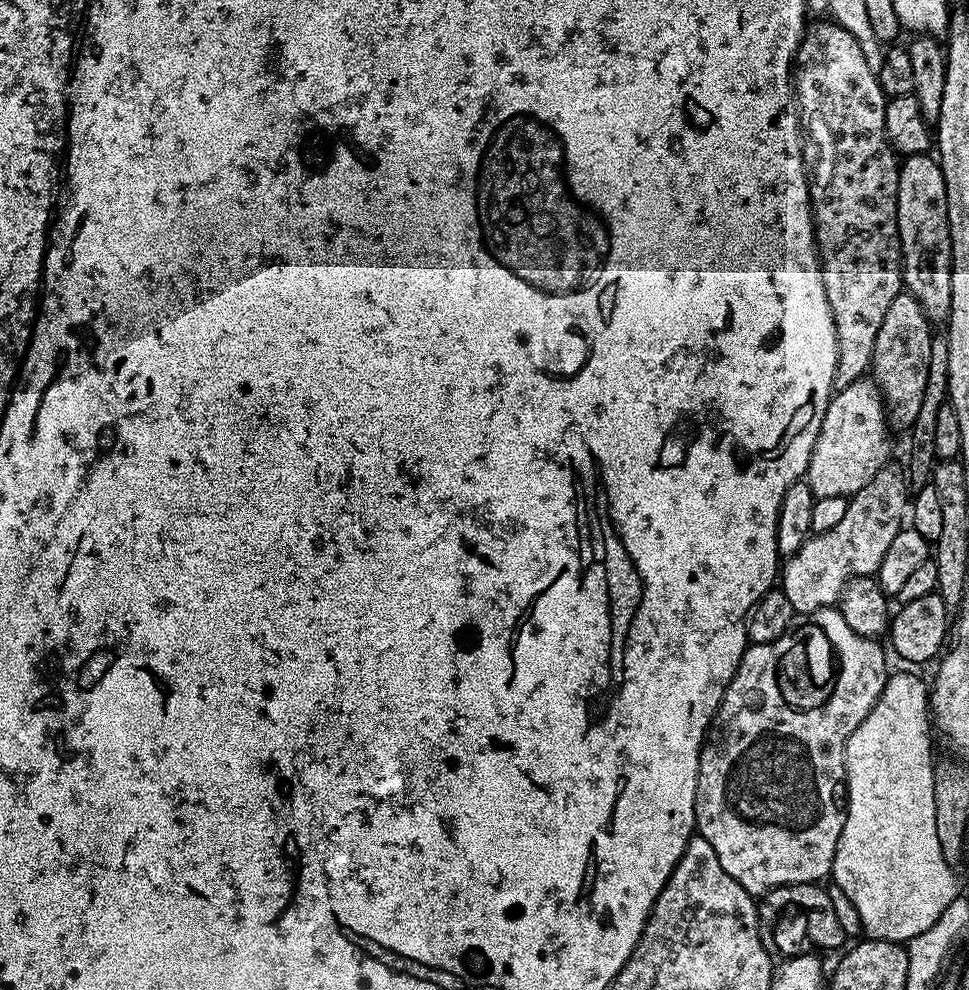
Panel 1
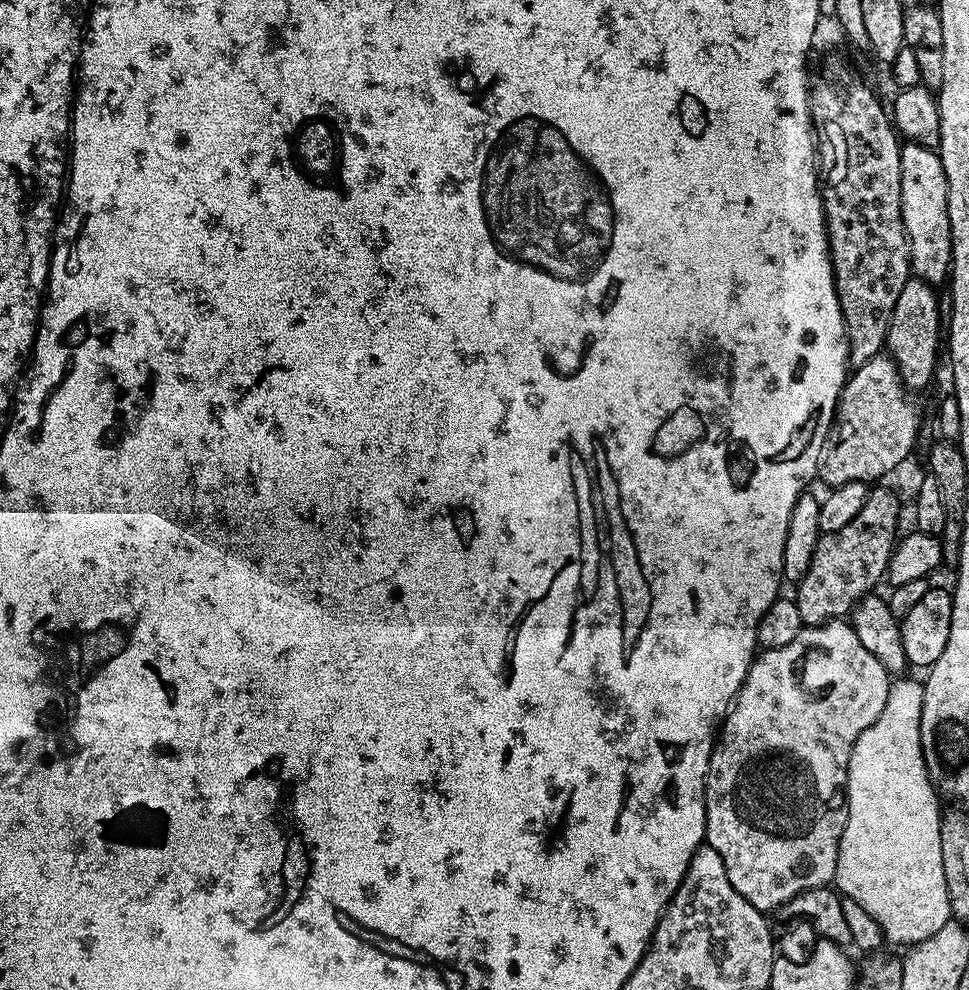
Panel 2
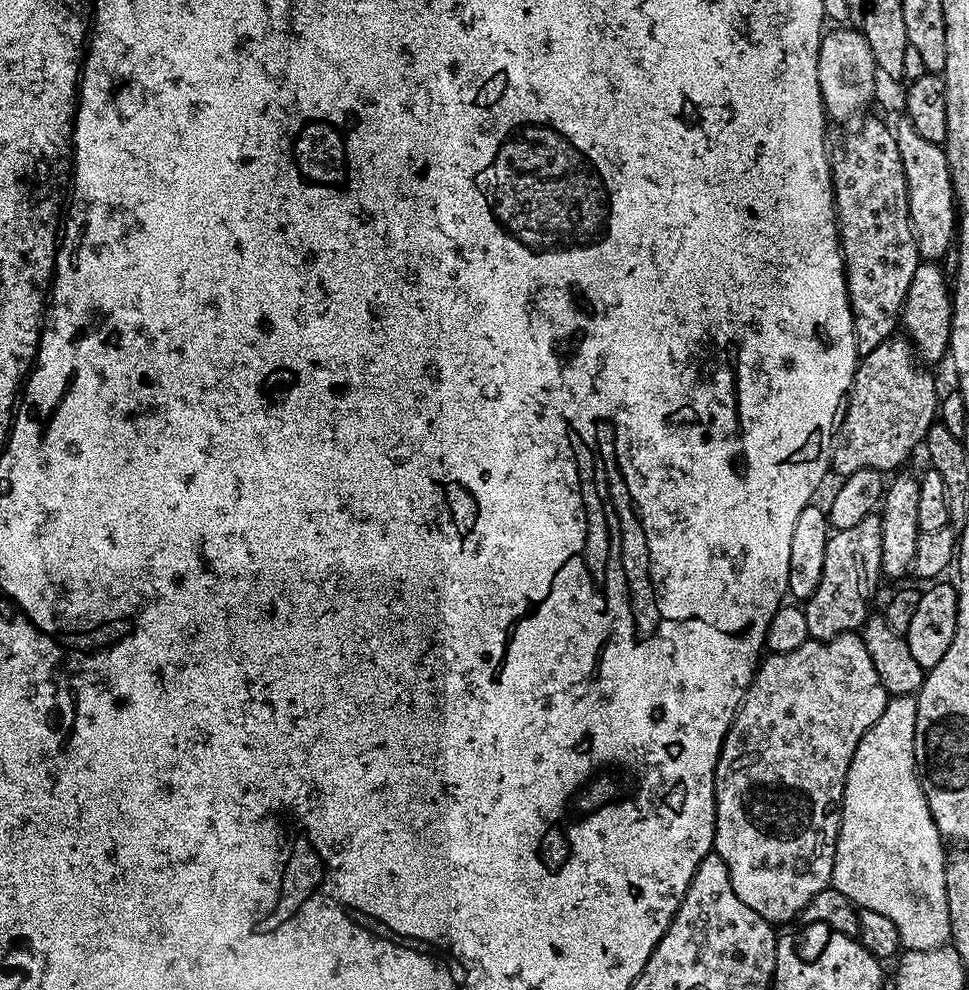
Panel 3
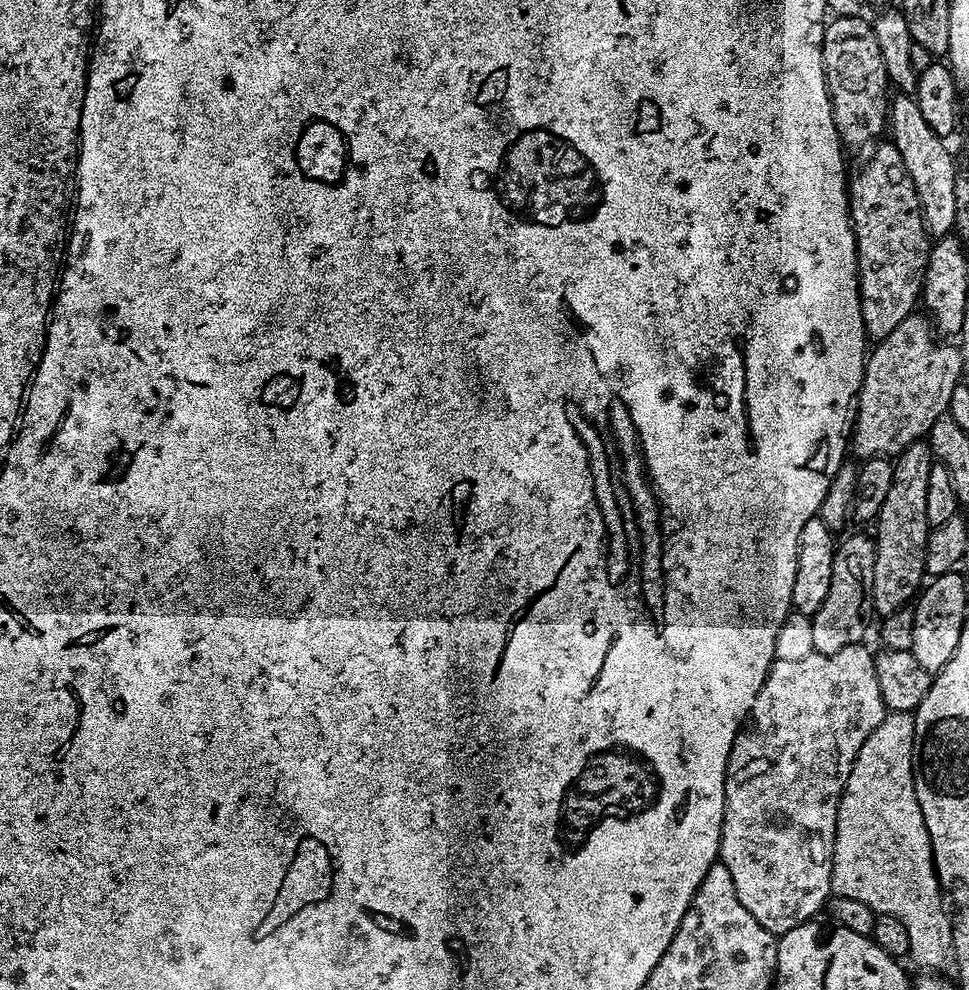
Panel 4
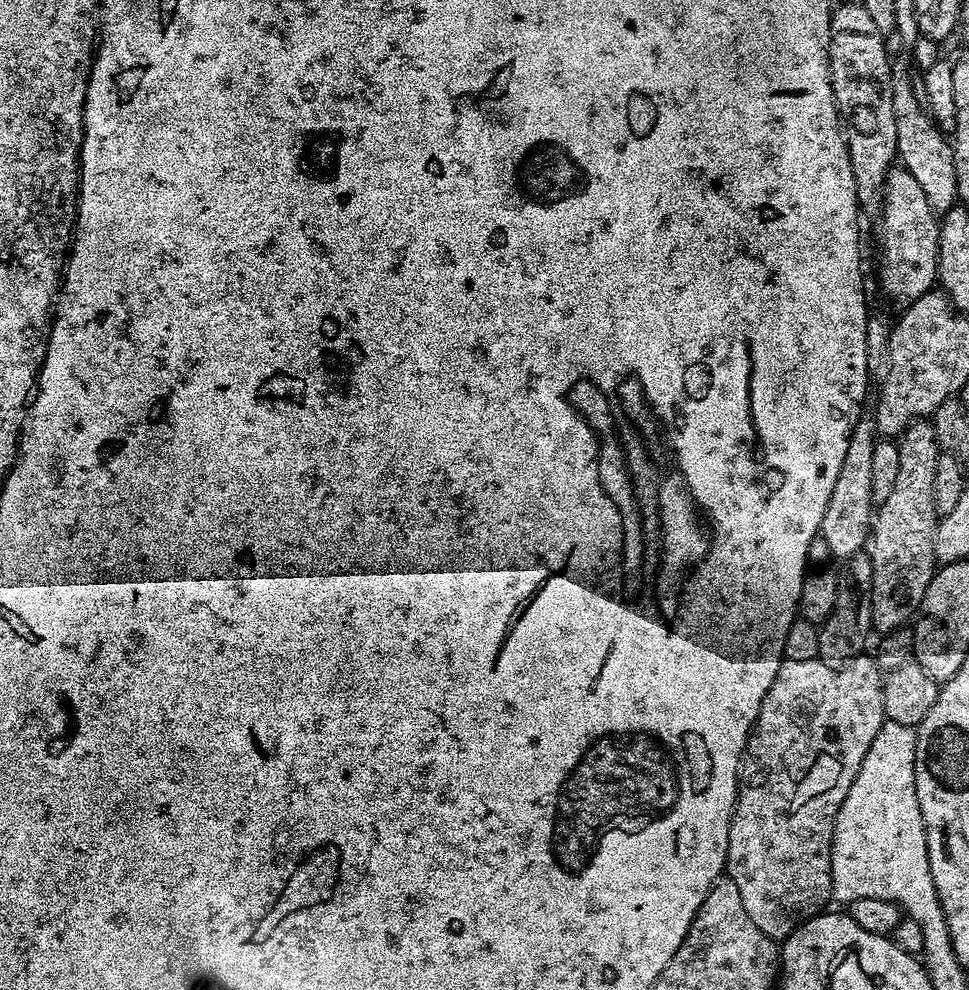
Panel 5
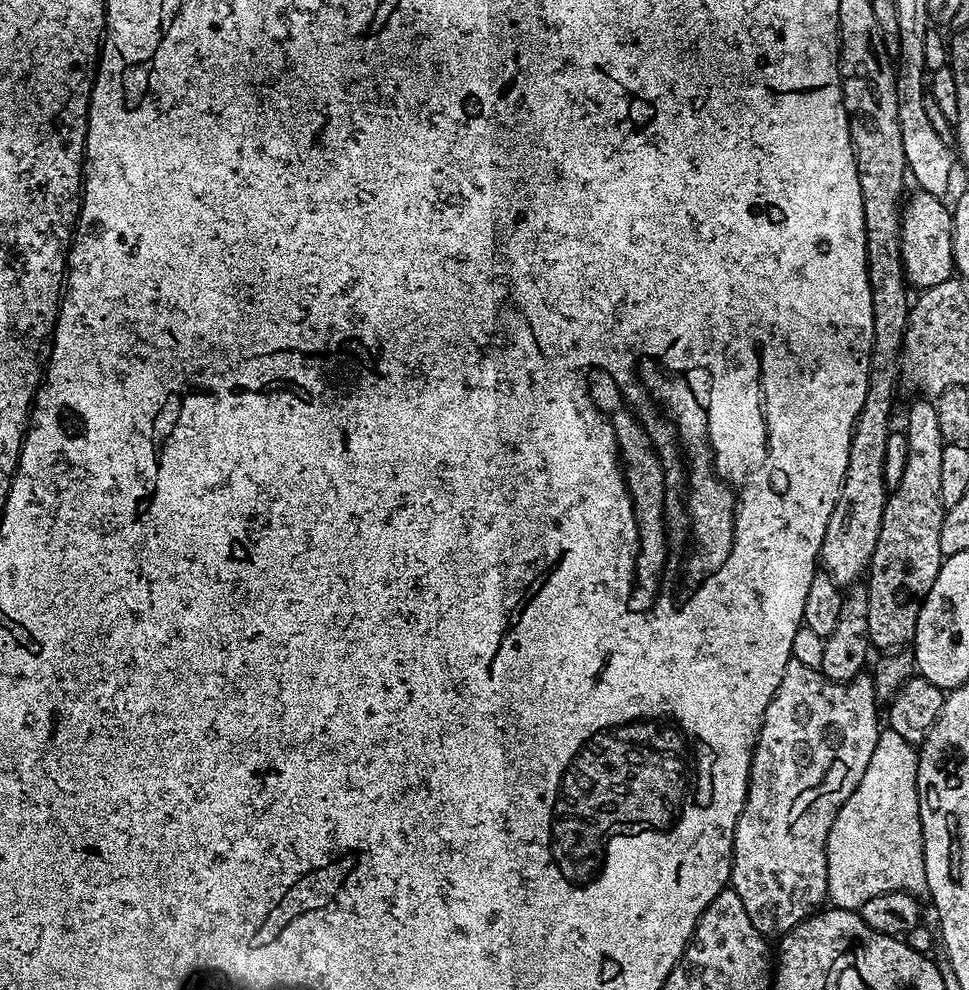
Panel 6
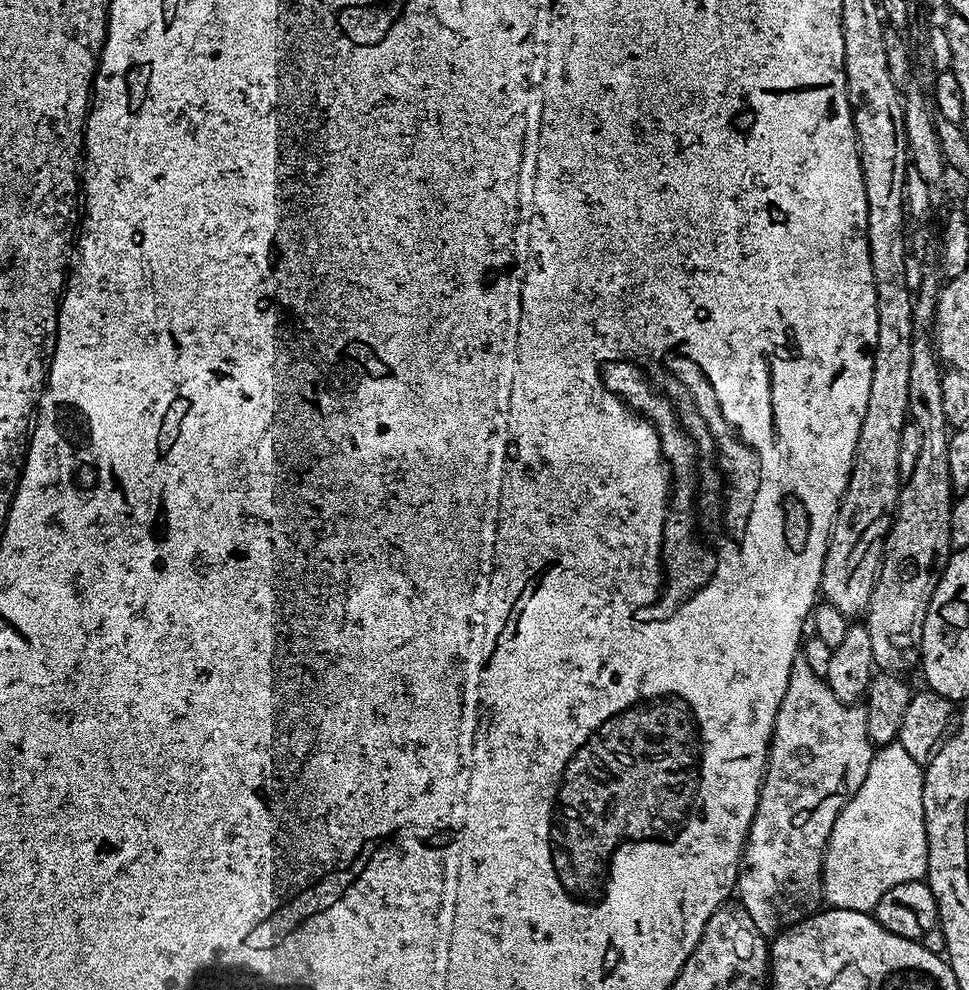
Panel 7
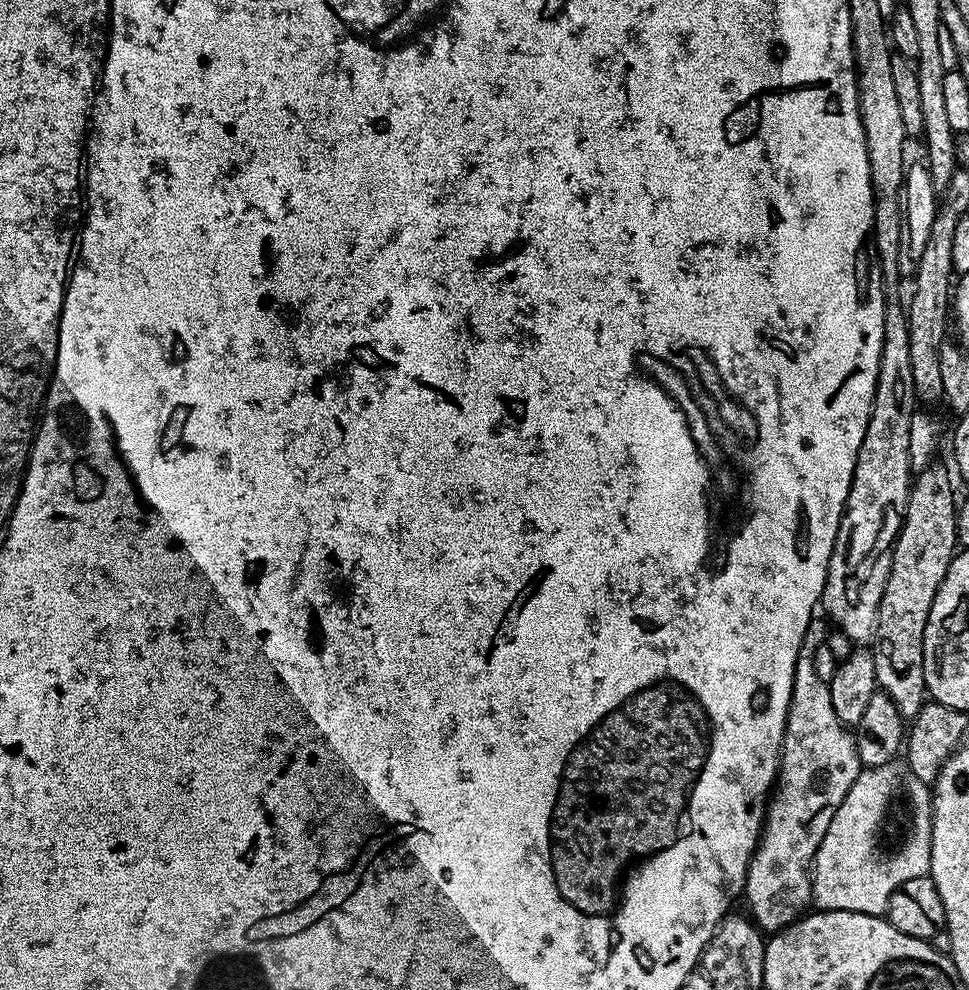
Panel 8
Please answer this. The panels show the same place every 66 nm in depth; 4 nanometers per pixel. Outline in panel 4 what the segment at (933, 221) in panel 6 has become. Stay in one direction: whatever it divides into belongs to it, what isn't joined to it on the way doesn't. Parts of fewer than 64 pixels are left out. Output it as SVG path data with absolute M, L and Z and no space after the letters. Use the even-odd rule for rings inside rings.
M880 142L871 152L872 157L856 173L851 173L848 182L848 214L852 218L852 233L856 239L856 276L860 279L862 322L867 339L879 342L887 338L898 322L913 315L915 308L912 307L915 304L917 307L921 299L930 237L924 228L924 215L920 209L918 190L914 190L914 178L910 178L906 162L902 162L902 154L898 154L896 145Z

